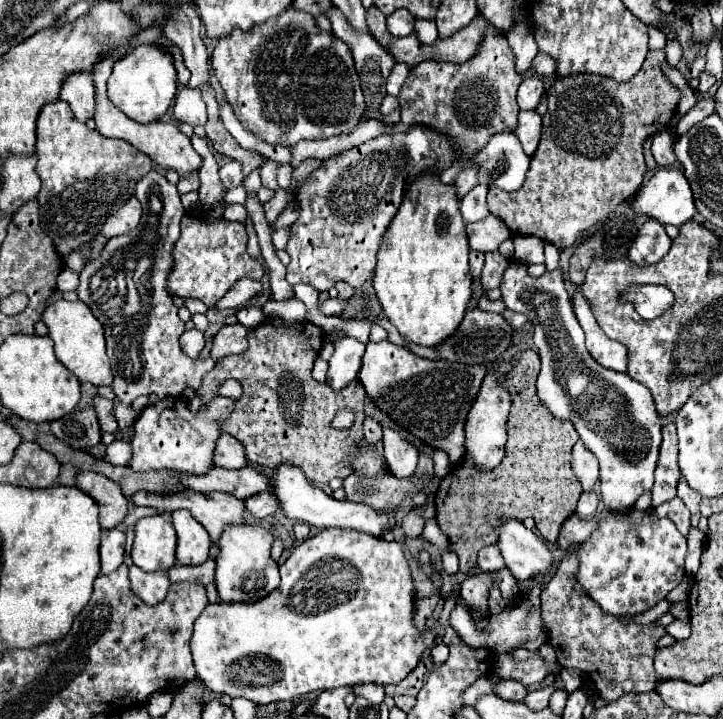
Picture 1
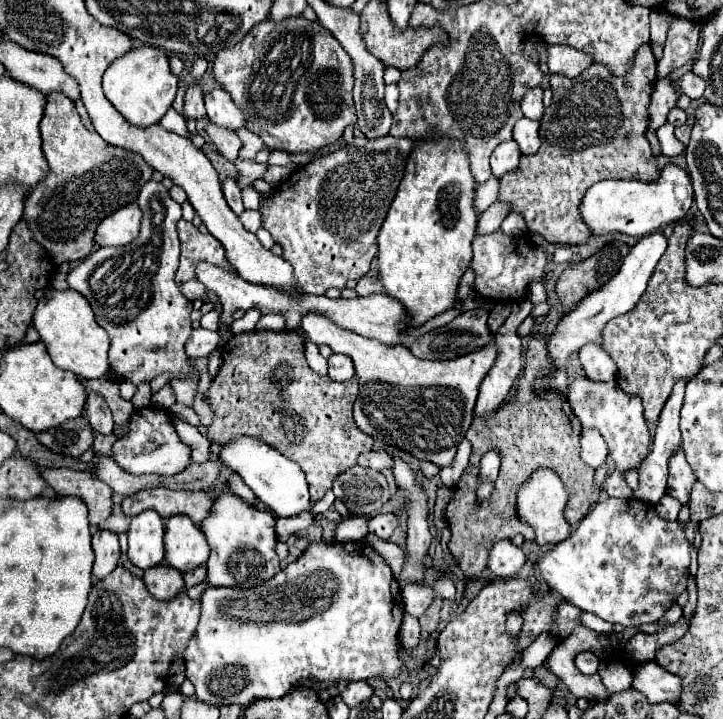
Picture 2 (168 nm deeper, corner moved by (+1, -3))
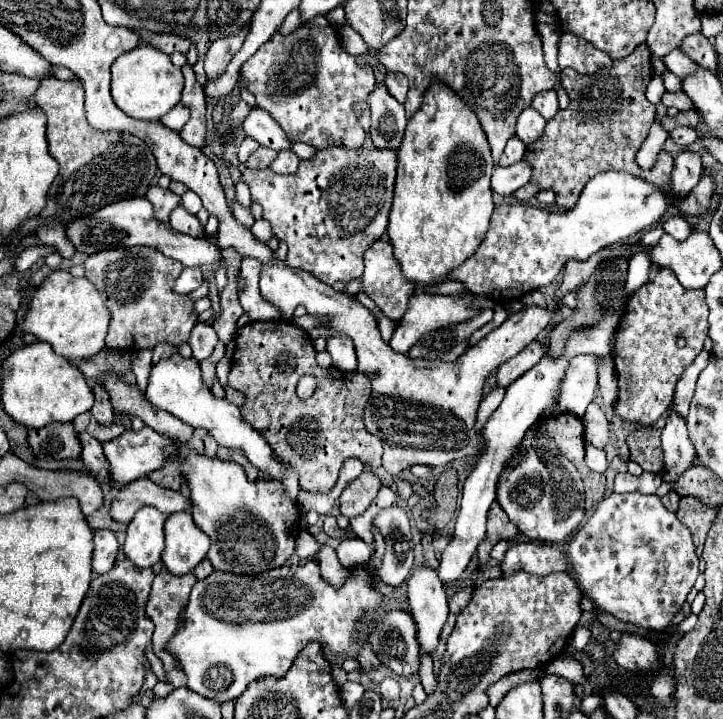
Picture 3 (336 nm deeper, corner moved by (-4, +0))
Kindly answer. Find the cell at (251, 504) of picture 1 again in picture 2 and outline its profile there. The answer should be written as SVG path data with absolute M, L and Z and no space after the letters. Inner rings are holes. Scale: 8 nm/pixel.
M232 474L230 478L228 478L228 484L230 484L230 490L236 494L236 496L240 496L246 504L256 504L258 502L258 498L256 498L256 494L244 484L244 480L240 480L240 476L238 474Z

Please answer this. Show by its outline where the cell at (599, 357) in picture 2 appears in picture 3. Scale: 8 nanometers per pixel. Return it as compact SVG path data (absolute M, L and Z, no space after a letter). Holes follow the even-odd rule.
M577 355L569 361L565 377L561 381L557 403L563 413L575 413L581 417L587 405L593 401L597 389L597 357Z

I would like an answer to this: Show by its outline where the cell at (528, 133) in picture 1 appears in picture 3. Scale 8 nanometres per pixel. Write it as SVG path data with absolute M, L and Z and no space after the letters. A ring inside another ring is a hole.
M527 107L527 109L523 109L523 113L519 115L519 121L517 121L517 137L525 145L529 145L543 135L545 125L547 125L547 121L533 107Z

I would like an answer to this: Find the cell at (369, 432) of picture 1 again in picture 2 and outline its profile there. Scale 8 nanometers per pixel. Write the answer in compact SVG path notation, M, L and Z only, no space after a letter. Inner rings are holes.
M378 448L378 450L370 450L368 454L362 454L358 458L358 464L360 466L370 466L370 468L376 468L376 470L382 470L382 468L392 468L390 464L390 454L384 450L384 448Z

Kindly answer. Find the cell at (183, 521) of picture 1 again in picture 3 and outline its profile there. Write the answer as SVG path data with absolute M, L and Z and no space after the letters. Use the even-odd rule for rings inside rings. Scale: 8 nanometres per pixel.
M187 511L173 513L165 521L165 551L163 565L173 575L191 573L209 551L209 537L193 525Z

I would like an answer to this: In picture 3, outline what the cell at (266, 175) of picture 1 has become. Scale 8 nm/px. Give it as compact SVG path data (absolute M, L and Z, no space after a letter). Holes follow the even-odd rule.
M283 151L277 155L277 161L271 163L271 169L275 173L283 173L283 175L293 175L297 171L297 165L299 165L299 157L293 153L293 151Z

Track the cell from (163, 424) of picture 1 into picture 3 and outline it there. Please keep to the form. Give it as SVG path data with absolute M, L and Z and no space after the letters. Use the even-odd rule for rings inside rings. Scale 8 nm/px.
M143 427L137 433L125 431L123 435L103 443L103 455L109 461L109 481L113 481L113 485L127 485L139 477L145 477L151 471L163 467L171 451L173 451L173 441L169 441L169 437L159 435L149 427Z

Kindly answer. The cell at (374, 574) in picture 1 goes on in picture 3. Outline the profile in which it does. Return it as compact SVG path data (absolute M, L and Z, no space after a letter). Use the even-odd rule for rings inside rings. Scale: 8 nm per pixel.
M313 561L289 569L287 565L283 565L257 575L213 571L207 579L193 585L189 603L179 617L181 629L177 629L177 633L167 641L165 649L173 655L175 661L179 661L179 667L187 675L187 687L191 687L191 691L223 703L229 699L237 699L257 677L285 675L293 665L297 653L309 641L321 643L325 651L345 655L345 651L349 651L349 645L367 641L365 633L357 633L357 623L361 619L365 621L379 617L385 611L381 607L385 603L385 597L373 587L367 567L351 569L351 577L341 589L335 589L327 581L323 581L319 565Z

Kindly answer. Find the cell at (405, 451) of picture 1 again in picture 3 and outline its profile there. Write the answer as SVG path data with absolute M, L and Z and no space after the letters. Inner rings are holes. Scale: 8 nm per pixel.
M415 567L407 581L407 595L417 625L419 649L425 655L433 655L449 613L443 583L433 569Z

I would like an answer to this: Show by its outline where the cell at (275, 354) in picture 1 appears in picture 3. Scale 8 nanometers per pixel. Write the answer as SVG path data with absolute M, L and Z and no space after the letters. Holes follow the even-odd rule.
M251 321L237 331L235 343L237 347L231 361L229 387L245 395L245 405L241 407L243 421L265 437L265 441L273 449L273 455L283 465L289 465L297 471L303 491L329 493L337 483L339 469L351 457L359 459L367 469L381 467L383 443L379 437L371 435L365 429L365 421L363 421L363 411L367 399L371 397L371 385L363 373L359 371L345 373L335 367L329 369L319 367L315 361L315 349L309 339L309 333L287 321ZM303 375L313 375L317 379L315 399L297 397L297 383Z

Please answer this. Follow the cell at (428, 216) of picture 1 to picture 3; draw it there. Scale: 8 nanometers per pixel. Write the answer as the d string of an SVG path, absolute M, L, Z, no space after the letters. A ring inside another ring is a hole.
M431 81L423 95L421 107L409 119L405 137L401 141L401 147L397 149L395 195L387 227L389 241L393 243L395 257L403 269L403 275L409 281L415 281L417 287L445 281L449 271L471 257L481 245L493 213L491 175L493 157L487 135L481 129L475 111L467 103L463 103L463 99L453 93L449 85L445 85L443 81Z

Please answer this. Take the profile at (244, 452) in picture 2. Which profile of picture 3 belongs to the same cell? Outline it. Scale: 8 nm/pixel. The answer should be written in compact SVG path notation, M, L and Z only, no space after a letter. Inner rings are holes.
M175 353L167 359L153 363L145 397L153 407L173 413L175 417L179 417L181 421L185 421L193 429L205 427L217 439L217 443L231 447L231 449L241 449L259 471L265 471L271 479L281 479L281 483L285 485L285 491L293 499L297 499L297 493L301 491L299 481L297 481L297 473L293 469L289 469L287 465L279 465L279 461L273 457L273 451L265 443L265 437L261 437L261 433L257 433L251 425L245 425L237 405L229 403L225 397L217 399L211 393L211 389L205 385L203 377L201 377L201 365L197 359L193 359L193 357L185 359L179 353Z

